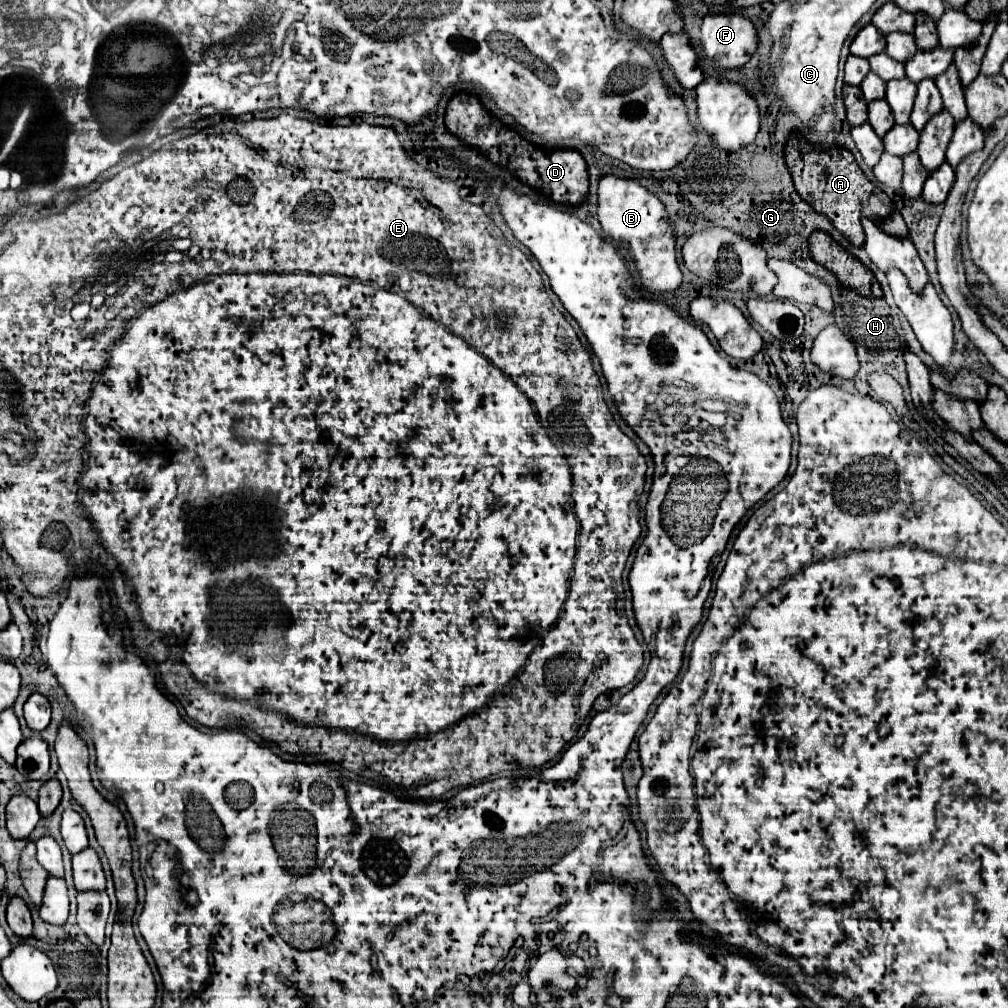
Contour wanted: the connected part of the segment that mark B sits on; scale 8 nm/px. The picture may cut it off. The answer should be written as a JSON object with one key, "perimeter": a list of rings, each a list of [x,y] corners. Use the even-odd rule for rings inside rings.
{"perimeter":[[[603,175],[599,179],[597,195],[597,215],[603,231],[609,233],[615,241],[623,241],[629,247],[635,265],[641,271],[645,289],[651,293],[675,291],[681,283],[681,269],[675,259],[675,235],[669,225],[665,205],[637,181],[621,179],[615,175]]]}

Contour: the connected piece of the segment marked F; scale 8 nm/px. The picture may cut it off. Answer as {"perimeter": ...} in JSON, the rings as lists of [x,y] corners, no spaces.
{"perimeter":[[[711,13],[701,25],[701,45],[717,67],[733,69],[751,59],[759,37],[747,17],[739,13]]]}

